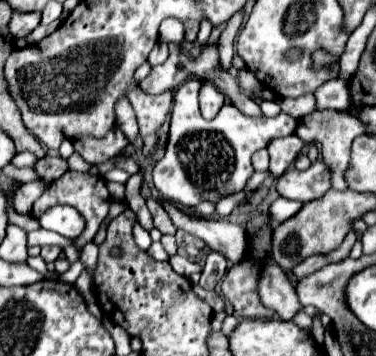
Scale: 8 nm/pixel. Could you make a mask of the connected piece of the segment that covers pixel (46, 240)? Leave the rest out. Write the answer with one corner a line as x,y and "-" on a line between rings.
36,230
36,232
30,232
28,234
28,248
30,246
44,246
44,244
58,244
58,246
74,246
68,238
62,238
60,234
54,234
54,232
48,232
48,230

